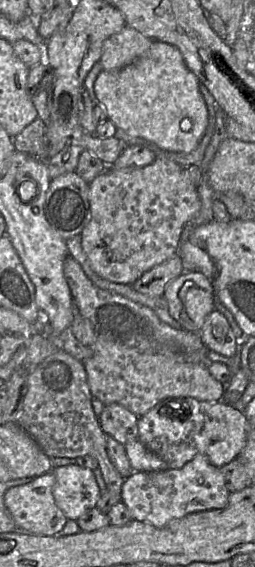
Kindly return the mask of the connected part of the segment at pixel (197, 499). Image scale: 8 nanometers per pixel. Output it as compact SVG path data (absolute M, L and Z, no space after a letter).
M196 455L180 468L162 471L133 471L122 484L122 502L132 520L163 527L175 518L187 514L222 509L228 504L230 491L220 469L210 463L204 455Z

